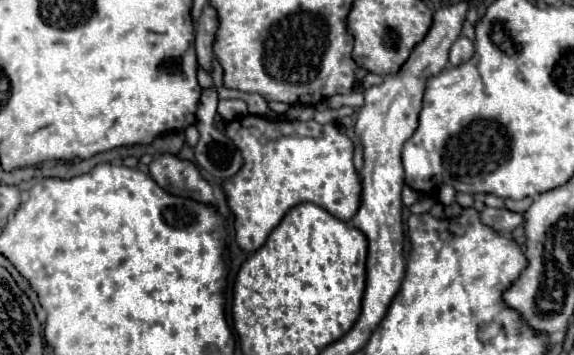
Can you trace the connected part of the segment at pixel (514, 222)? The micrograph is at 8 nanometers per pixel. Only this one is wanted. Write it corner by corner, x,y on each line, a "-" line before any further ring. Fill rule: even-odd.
485,207
481,211
481,223
491,227
493,231
507,235
511,233
517,225
523,223
523,217
519,213
507,211
507,209
493,209
493,207

